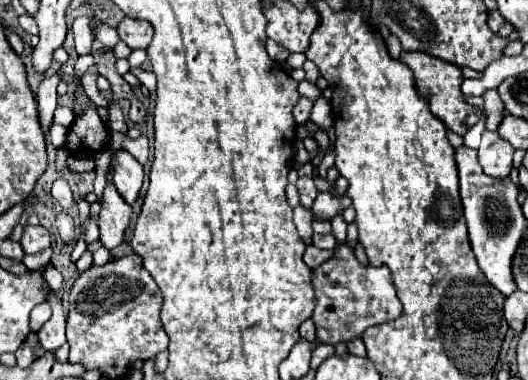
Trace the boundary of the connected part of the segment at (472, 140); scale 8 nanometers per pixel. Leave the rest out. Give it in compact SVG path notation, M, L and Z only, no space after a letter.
M482 114L482 120L464 136L464 146L476 150L480 146L480 134L484 132L484 114Z

